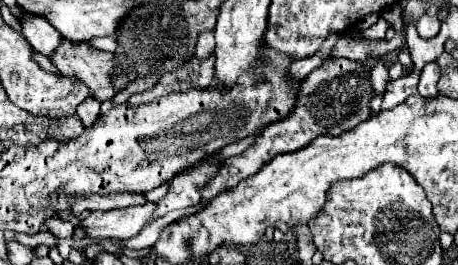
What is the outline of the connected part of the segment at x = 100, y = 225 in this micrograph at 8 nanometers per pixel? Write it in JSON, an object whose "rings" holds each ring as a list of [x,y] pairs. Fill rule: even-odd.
{"rings":[[[155,203],[135,205],[127,209],[91,211],[77,227],[91,239],[129,239],[135,237],[153,215]]]}

